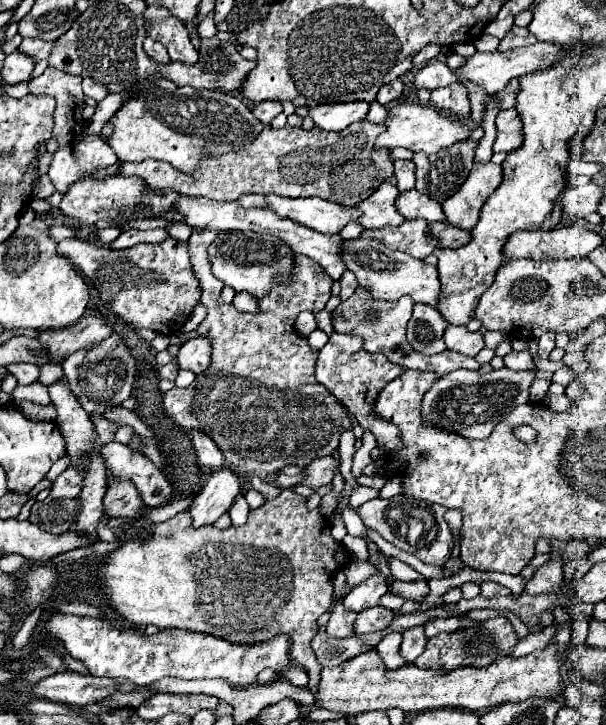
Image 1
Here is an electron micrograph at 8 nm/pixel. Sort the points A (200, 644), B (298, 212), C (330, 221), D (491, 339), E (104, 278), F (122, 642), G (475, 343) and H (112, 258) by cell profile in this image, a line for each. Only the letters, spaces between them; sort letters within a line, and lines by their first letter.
A F
B C
D
E H
G

